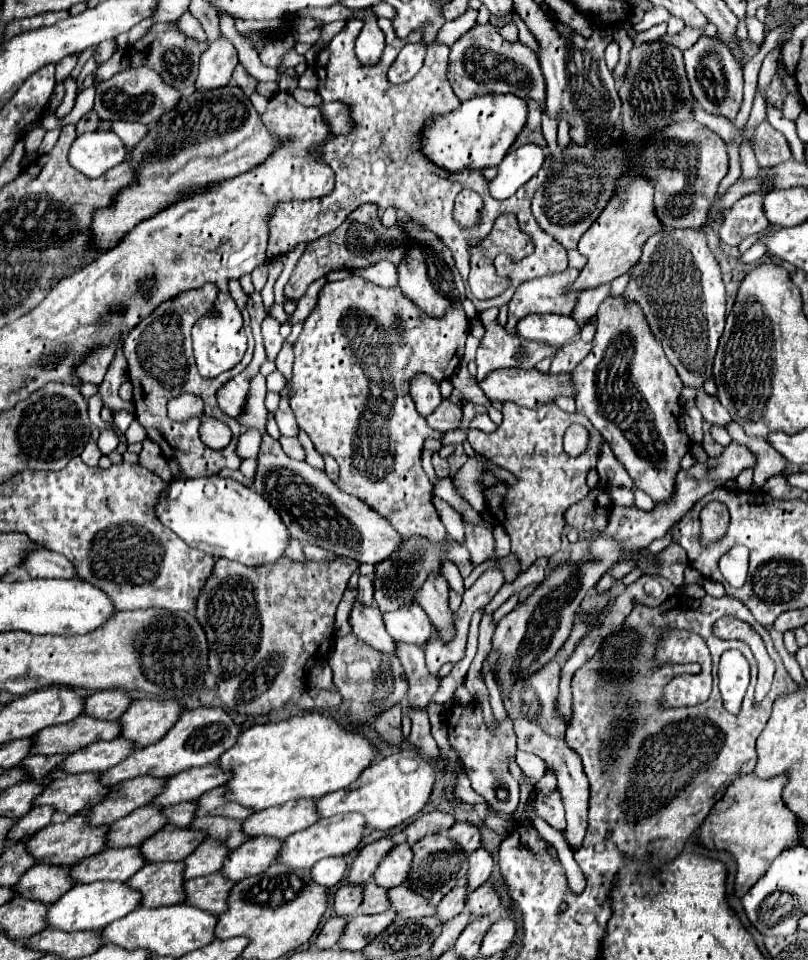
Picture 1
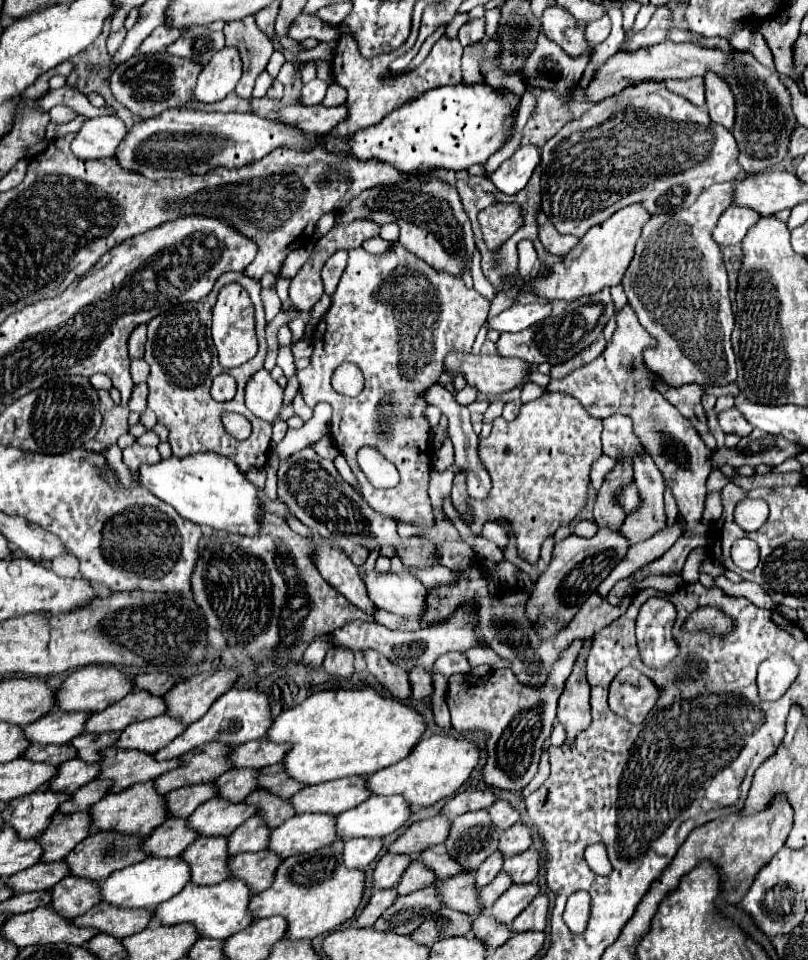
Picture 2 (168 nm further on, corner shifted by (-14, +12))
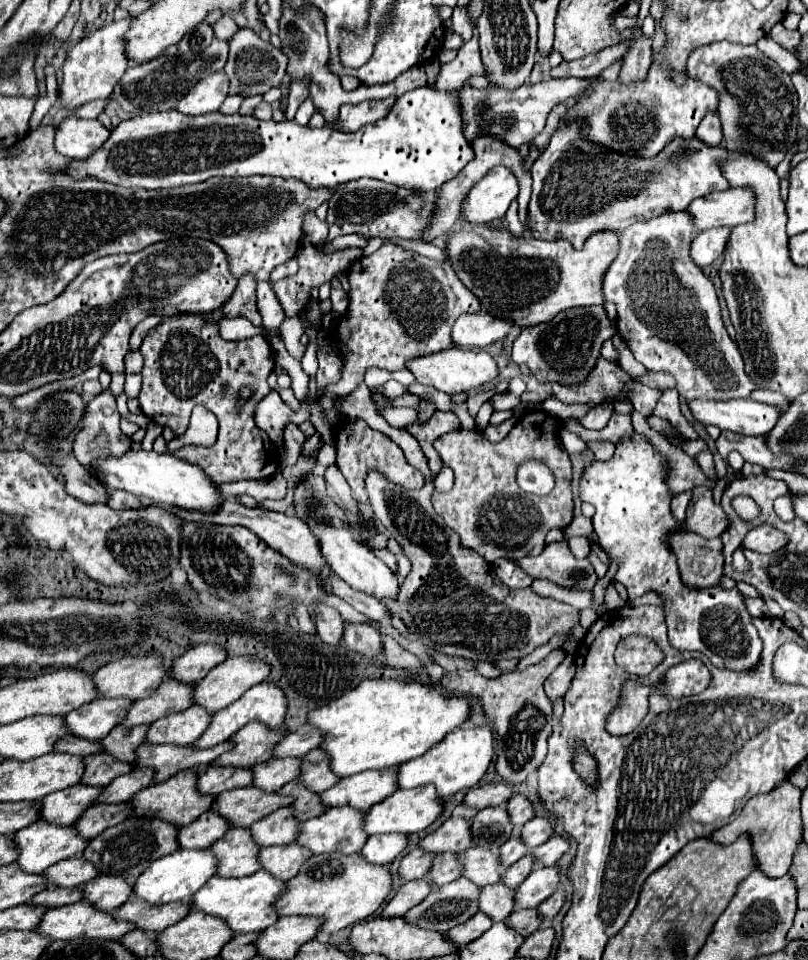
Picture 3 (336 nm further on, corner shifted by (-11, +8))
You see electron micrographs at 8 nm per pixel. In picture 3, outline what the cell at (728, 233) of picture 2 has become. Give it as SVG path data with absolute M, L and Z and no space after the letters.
M715 227L699 233L691 243L691 257L699 267L711 265L719 255L723 255L727 241L731 235L731 227Z

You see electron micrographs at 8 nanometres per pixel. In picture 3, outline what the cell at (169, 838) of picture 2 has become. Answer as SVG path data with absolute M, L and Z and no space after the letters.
M205 811L199 815L193 823L185 825L177 833L179 849L205 849L217 839L221 839L227 833L227 823L219 819L217 815L211 815L211 811Z

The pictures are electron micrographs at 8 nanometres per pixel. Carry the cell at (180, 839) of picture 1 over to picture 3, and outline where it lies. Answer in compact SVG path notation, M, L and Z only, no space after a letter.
M241 787L217 795L211 811L221 815L231 827L251 827L255 821L287 805L291 805L291 799L275 793L255 791L253 787Z

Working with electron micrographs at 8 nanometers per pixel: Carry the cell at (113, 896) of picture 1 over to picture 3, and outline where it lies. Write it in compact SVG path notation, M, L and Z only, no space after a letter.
M195 849L195 851L175 851L167 857L157 859L155 863L151 863L133 883L133 893L135 897L155 905L165 905L171 901L187 901L191 899L191 895L203 887L203 883L213 877L215 873L215 857L211 855L209 849Z

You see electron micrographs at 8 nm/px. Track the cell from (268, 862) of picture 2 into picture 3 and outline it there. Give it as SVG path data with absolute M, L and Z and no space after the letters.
M279 845L279 847L263 847L259 851L259 863L263 871L273 875L279 881L287 881L297 875L301 863L311 857L311 851L303 851L303 847Z

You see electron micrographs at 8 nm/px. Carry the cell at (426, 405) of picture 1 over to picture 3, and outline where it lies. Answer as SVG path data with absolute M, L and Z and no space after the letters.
M395 379L387 381L387 383L385 383L385 387L383 387L381 391L383 391L387 397L391 397L391 399L393 399L393 397L401 397L401 395L407 395L407 389L405 389L405 387L403 387L399 381L395 381Z

